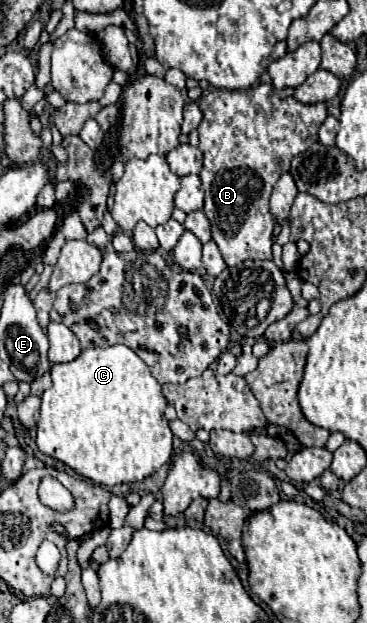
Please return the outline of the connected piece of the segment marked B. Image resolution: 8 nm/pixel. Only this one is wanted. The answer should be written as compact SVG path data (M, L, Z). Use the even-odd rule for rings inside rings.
M257 84L257 86L249 88L249 90L213 90L213 92L205 94L205 96L201 96L197 100L197 104L199 104L201 112L203 112L203 120L201 120L199 128L197 128L197 132L199 132L199 146L197 148L203 152L203 168L199 172L199 178L201 178L203 190L205 190L205 208L203 208L203 212L205 212L205 216L211 222L213 242L219 246L219 250L221 250L223 260L225 260L227 266L237 266L239 262L245 262L245 260L271 260L273 258L271 256L271 244L273 244L271 238L273 238L273 230L275 230L275 220L273 220L273 216L269 212L269 196L271 196L271 190L273 190L275 182L279 180L279 176L283 172L289 172L289 164L291 164L293 156L305 152L309 148L309 144L315 144L317 142L317 130L323 124L323 120L327 118L327 108L325 108L323 102L319 102L319 104L301 104L295 98L281 100L273 92L273 88L269 84Z

